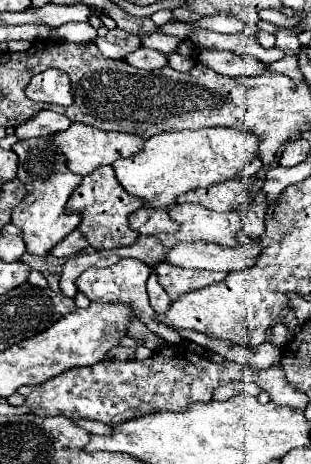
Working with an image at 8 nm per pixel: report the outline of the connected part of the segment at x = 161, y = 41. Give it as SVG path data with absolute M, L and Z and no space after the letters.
M152 33L150 37L142 39L142 45L146 48L162 51L163 54L168 54L174 51L184 39L182 37L174 37L174 35L164 35L164 33Z

